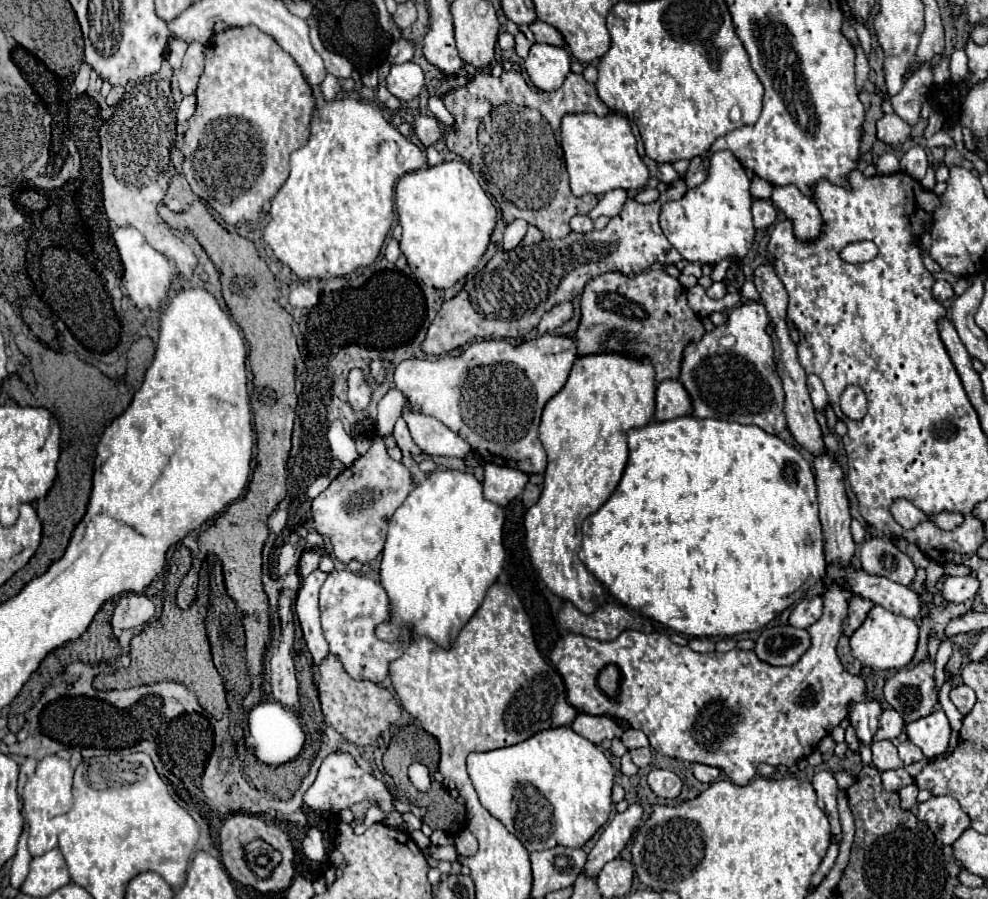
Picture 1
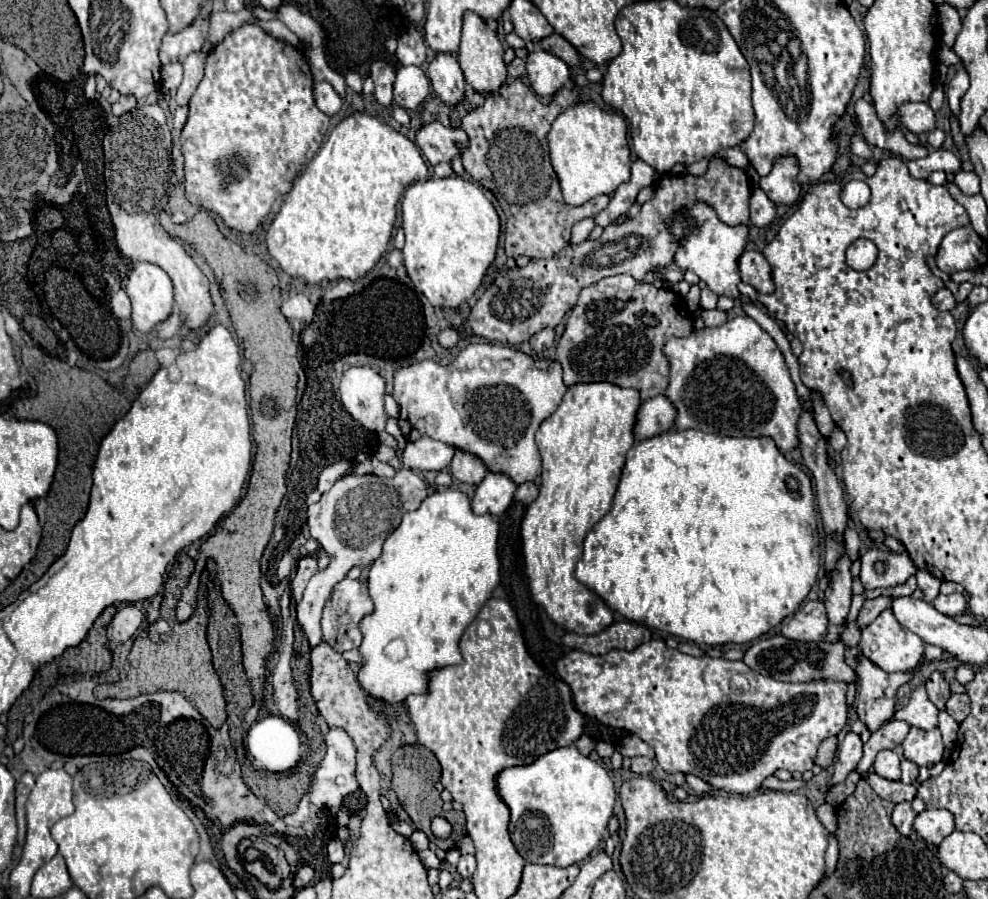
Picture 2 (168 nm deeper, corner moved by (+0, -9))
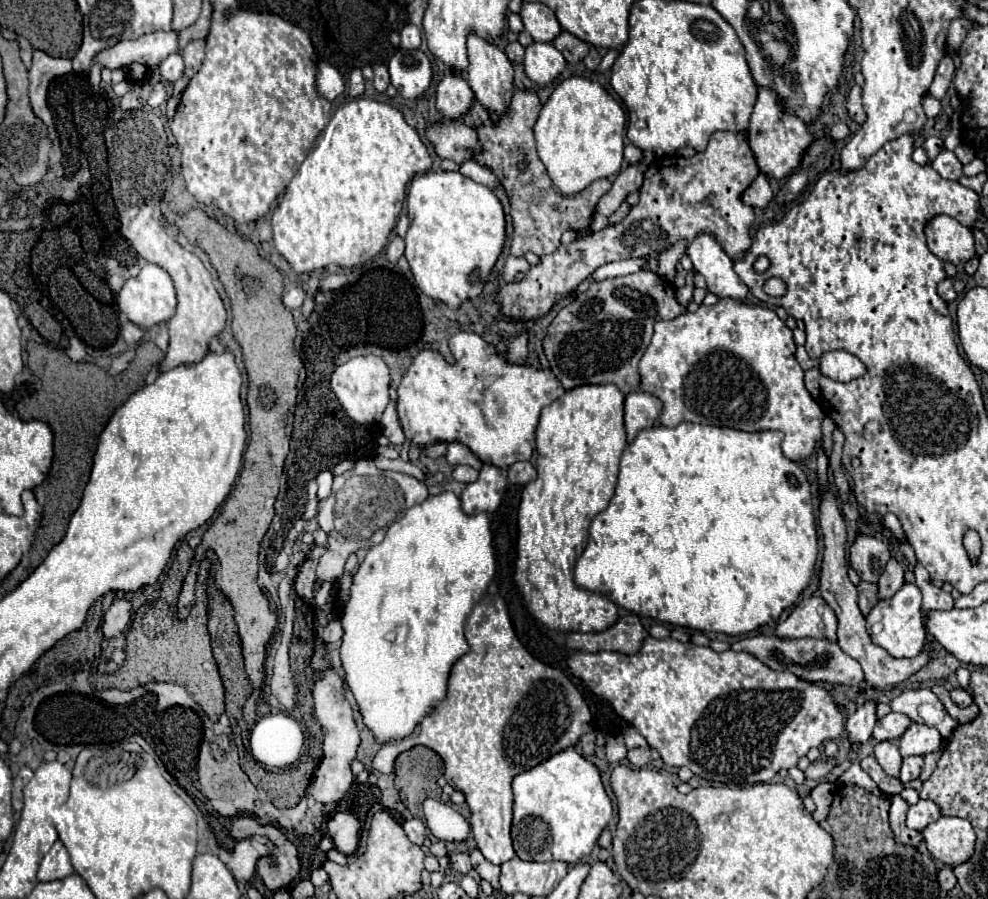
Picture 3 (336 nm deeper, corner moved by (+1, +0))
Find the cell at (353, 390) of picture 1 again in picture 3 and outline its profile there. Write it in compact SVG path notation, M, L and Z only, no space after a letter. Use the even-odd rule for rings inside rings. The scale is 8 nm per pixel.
M363 355L341 363L331 375L331 389L341 403L345 415L355 423L377 423L389 403L389 367L383 363L381 357Z

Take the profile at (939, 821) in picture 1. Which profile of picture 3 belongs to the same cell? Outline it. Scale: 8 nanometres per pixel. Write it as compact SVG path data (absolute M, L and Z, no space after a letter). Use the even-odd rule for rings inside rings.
M919 801L909 807L907 811L907 827L923 831L929 823L937 821L941 817L939 807L933 801Z

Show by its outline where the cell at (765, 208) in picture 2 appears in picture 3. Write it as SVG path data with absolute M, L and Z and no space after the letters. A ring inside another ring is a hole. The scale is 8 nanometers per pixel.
M759 173L757 179L741 195L743 203L751 205L751 207L767 207L771 197L773 197L773 193L771 193L769 181L767 181L767 177L763 173Z

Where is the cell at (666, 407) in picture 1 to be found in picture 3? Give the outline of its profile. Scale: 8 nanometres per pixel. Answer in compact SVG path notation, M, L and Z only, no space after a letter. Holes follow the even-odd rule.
M643 391L629 393L625 397L625 429L627 429L627 443L633 443L637 431L651 427L661 413L661 403L653 399L653 395L645 395Z

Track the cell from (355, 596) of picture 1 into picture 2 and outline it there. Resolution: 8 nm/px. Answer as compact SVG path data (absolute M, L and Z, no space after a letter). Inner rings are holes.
M344 578L342 582L338 582L330 594L330 598L326 600L324 606L324 614L322 614L322 634L324 634L324 642L328 646L332 646L336 652L346 652L346 650L358 650L362 644L362 634L360 634L360 622L364 616L374 612L374 602L368 594L368 586L362 584L360 580L350 580Z

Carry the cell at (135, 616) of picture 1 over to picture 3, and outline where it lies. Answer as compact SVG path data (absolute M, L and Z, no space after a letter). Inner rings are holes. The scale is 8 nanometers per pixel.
M125 599L113 601L113 605L107 609L107 613L103 617L105 639L119 637L121 633L125 633L125 629L129 627L129 621L131 621L131 603Z

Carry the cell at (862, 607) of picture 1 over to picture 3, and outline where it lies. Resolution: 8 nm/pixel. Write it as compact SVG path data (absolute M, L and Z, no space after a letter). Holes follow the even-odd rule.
M889 559L883 575L879 577L879 599L893 597L903 583L905 583L903 567L895 559Z

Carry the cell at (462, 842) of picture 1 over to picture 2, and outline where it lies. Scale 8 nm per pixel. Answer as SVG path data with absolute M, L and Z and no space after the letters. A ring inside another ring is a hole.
M462 854L456 870L458 870L458 874L462 878L470 878L474 874L474 870L476 870L476 858L472 854Z

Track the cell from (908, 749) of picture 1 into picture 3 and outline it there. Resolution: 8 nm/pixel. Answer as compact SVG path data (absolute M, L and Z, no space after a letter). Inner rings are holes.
M905 757L899 779L901 779L903 783L909 783L909 781L917 779L919 773L921 773L921 767L923 767L923 757Z

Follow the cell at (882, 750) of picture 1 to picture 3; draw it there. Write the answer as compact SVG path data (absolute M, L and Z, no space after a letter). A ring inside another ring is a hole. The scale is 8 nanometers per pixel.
M879 741L875 745L875 757L879 761L879 765L883 767L883 771L891 777L899 777L899 769L901 769L901 755L895 743L891 741Z

